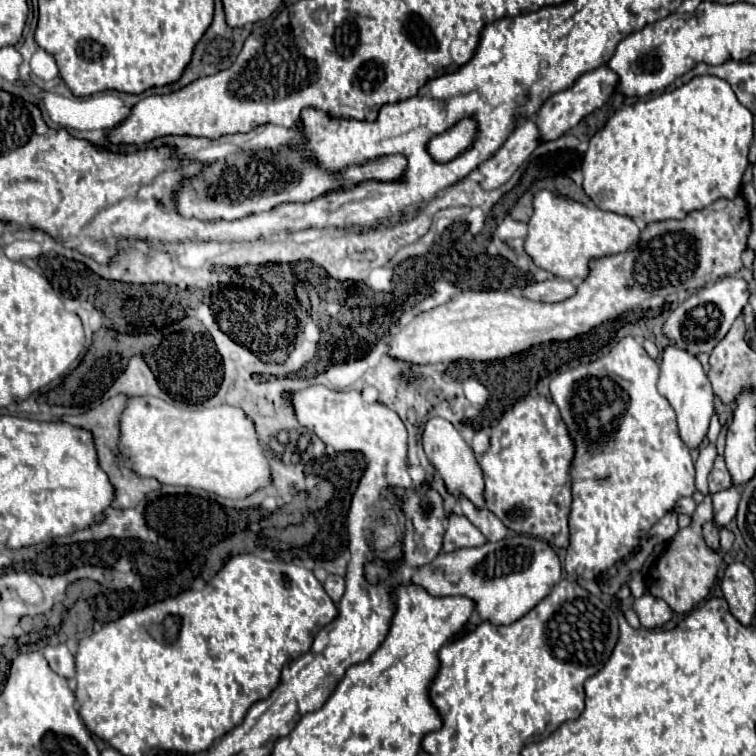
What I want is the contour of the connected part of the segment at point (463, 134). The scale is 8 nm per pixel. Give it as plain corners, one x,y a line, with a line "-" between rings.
464,117
454,127
432,137
428,141
428,153
440,165
450,163
458,155
468,151
474,145
476,137
478,137
478,123
472,117

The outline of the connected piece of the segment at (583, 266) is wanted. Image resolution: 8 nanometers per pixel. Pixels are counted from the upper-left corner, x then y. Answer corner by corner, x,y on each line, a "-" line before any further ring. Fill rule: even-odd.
534,199
534,215
528,221
524,249
540,269
554,273
560,279
584,281
590,275
592,261
624,253
632,249
638,239
640,229
630,217
608,213
598,207
590,209
572,199

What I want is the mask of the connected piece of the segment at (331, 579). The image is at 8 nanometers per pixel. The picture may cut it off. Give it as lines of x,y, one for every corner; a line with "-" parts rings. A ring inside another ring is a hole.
328,575
328,579
324,581
324,589
326,589
326,593
332,597
334,603
340,603
340,599
342,599
342,595
344,595
344,589
346,589
346,581
344,581
344,577

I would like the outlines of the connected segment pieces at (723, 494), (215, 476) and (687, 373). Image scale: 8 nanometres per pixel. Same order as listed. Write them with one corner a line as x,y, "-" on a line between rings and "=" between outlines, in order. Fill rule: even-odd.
732,485
730,491
720,491
718,495
712,497
712,509
714,509
714,525
716,527
726,527
734,517
736,517
736,507
738,507
740,493
=
130,397
120,419
120,447
140,477
196,487
226,499
246,499
272,483
272,469
254,421
234,405
184,411
158,397
=
666,347
660,363
660,381
658,391
670,401
678,415
678,435
686,443
688,449
698,449
706,439
710,417
714,411
714,391
708,377
702,371
702,365
694,355
686,355
686,351
678,351
676,347

